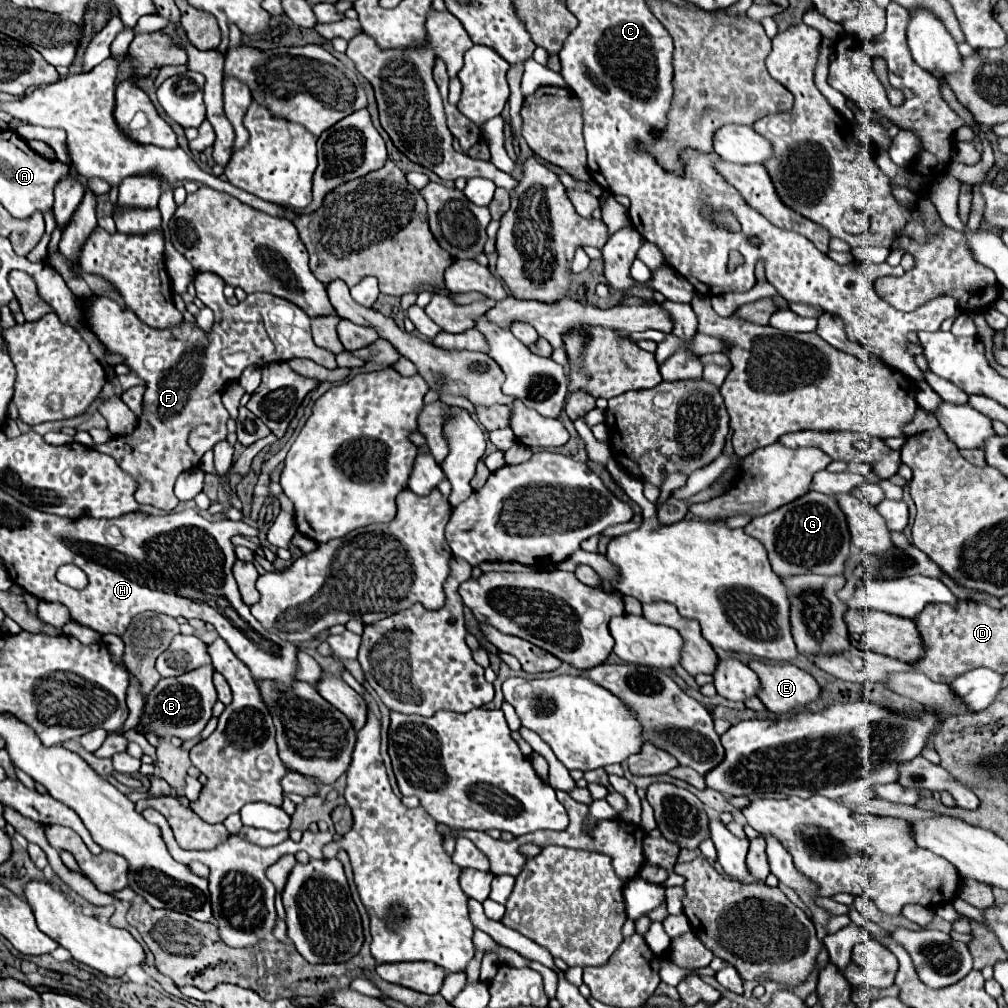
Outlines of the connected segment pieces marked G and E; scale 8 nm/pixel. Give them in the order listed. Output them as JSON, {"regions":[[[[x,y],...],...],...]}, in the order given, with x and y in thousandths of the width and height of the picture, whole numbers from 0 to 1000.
{"regions":[[[[803,486],[765,510],[747,514],[737,526],[759,542],[767,567],[779,573],[795,569],[836,569],[838,558],[844,550],[842,522],[838,518],[838,510],[834,510],[834,504],[830,502],[830,494],[809,486]]],[[[747,655],[743,657],[743,663],[757,679],[757,685],[753,687],[755,696],[769,708],[783,708],[813,694],[814,690],[814,681],[811,675],[787,659],[765,661]]]]}

